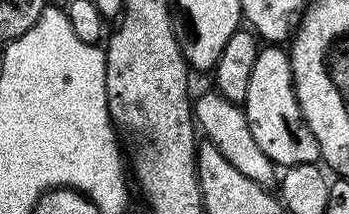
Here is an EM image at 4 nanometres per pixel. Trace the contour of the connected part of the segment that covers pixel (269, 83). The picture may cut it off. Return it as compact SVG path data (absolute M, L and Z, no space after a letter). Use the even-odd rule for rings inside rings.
M267 43L260 48L249 75L245 112L249 119L249 131L253 131L253 140L261 151L265 151L265 155L269 155L275 166L314 165L320 160L317 139L297 103L291 59L286 48L275 43Z

